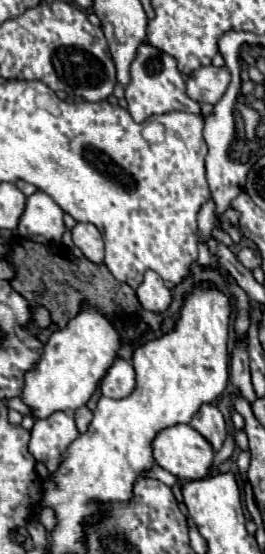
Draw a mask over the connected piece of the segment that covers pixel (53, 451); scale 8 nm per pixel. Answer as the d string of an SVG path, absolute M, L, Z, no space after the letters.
M54 412L46 420L36 420L30 430L30 452L36 460L48 462L46 481L53 482L60 452L64 452L72 440L78 438L74 418L66 412Z

